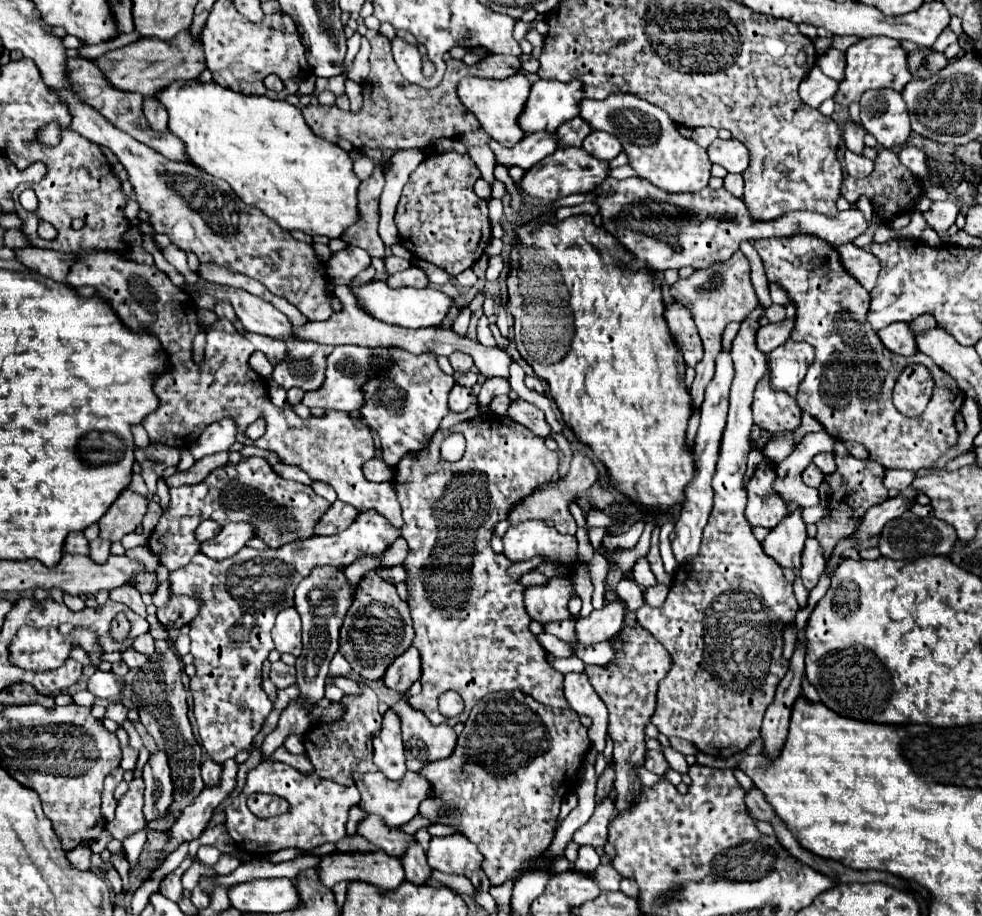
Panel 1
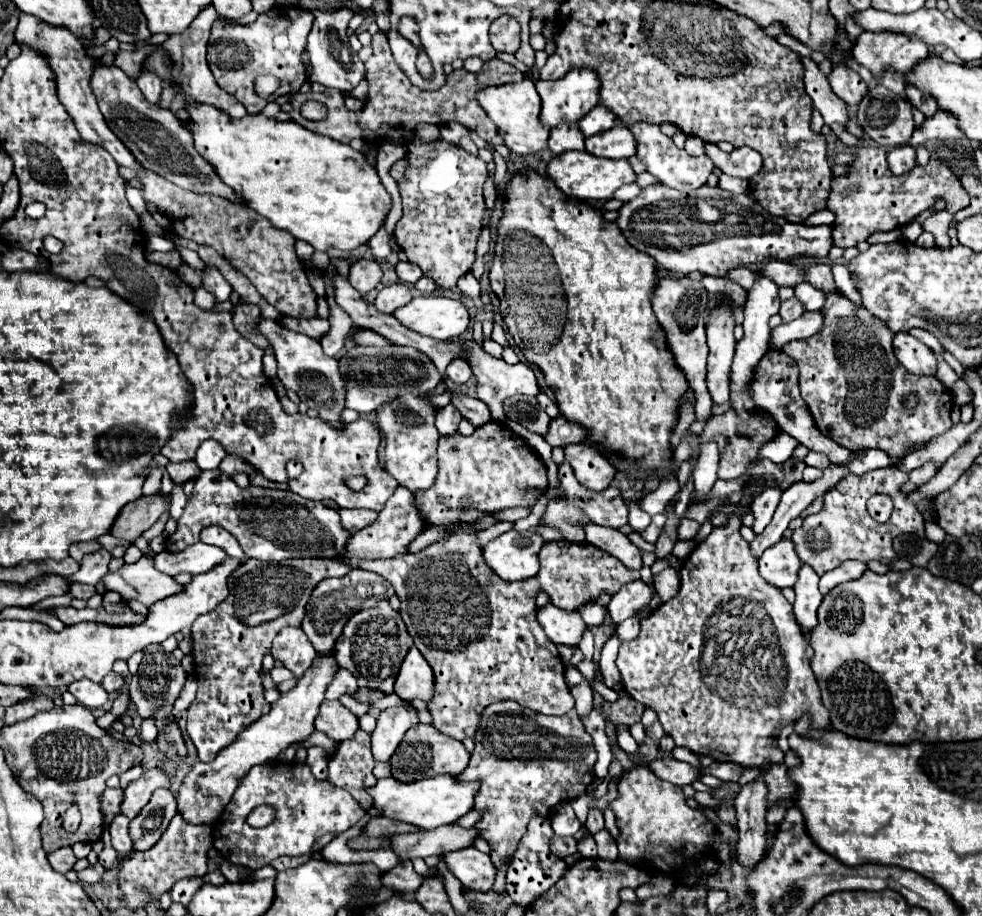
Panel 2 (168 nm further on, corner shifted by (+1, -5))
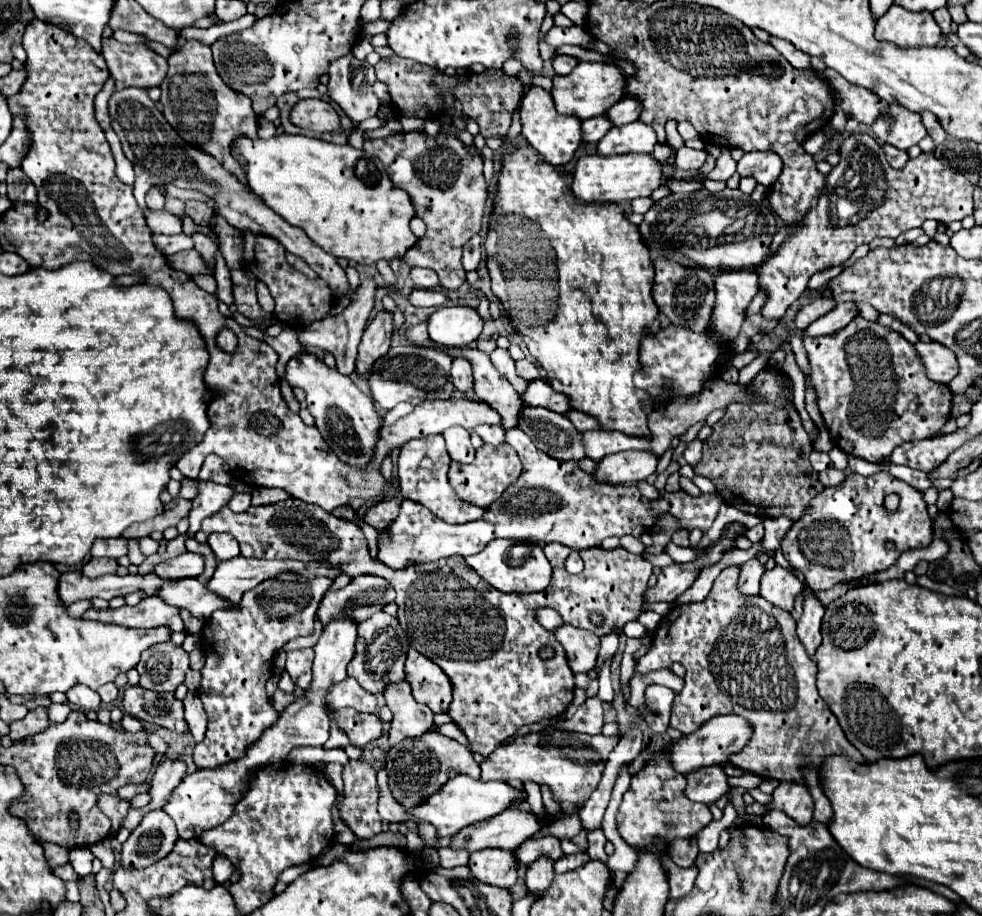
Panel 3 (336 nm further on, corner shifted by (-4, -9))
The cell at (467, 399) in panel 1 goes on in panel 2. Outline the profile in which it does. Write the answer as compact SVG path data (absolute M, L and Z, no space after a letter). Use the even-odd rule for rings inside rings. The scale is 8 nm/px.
M452 404L444 406L438 412L438 416L436 416L436 428L438 428L440 436L452 436L452 434L456 434L460 420L462 420L462 416L460 416L460 412Z

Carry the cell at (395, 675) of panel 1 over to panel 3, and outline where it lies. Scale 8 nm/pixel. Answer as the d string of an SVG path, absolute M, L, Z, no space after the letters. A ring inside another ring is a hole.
M411 648L405 662L405 674L417 702L427 704L435 714L447 712L451 702L451 684L435 662Z

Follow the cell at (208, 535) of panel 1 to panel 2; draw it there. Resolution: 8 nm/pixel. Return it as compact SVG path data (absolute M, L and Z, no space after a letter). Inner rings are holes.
M208 526L208 528L204 528L202 534L200 534L200 540L206 542L206 544L212 544L212 546L222 548L228 556L234 556L234 558L238 558L242 560L242 562L246 560L246 556L244 552L242 552L240 544L236 542L236 538L234 538L230 532L218 528L218 526Z

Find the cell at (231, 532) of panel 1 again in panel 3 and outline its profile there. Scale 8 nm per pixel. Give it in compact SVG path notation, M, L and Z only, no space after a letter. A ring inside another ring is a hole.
M185 552L177 558L159 562L153 572L163 580L175 580L175 578L195 578L203 574L203 570L205 570L205 556L195 552Z

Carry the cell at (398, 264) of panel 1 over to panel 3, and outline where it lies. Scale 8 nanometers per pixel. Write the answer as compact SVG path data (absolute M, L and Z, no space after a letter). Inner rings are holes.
M413 267L409 272L409 278L421 288L435 288L437 286L437 274L429 268Z

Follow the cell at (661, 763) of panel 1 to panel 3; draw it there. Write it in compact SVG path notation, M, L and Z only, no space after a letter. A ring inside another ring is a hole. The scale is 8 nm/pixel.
M705 766L693 772L687 772L687 786L685 796L693 802L713 804L717 802L725 792L729 792L727 776L721 766Z

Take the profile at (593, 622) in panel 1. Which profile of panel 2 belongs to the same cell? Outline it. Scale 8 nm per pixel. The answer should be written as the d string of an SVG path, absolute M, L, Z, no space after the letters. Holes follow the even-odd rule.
M642 580L628 582L626 586L622 586L622 590L618 590L618 594L614 594L614 598L608 604L610 620L618 624L630 616L636 616L636 612L640 612L644 606L650 604L654 594L656 594L654 586Z

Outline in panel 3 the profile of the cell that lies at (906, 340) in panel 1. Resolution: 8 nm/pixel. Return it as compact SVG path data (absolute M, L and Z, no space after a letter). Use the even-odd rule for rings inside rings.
M917 342L915 350L925 366L927 378L933 382L941 382L941 384L949 384L951 378L957 374L957 360L955 354L947 348L943 348L937 342Z

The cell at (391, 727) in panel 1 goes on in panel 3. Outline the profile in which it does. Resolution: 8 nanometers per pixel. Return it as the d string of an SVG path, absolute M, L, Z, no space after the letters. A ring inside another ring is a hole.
M399 682L385 690L387 708L393 712L393 720L389 726L389 746L403 742L405 738L417 738L433 728L433 712L427 706L419 704L411 696L411 688L407 682Z

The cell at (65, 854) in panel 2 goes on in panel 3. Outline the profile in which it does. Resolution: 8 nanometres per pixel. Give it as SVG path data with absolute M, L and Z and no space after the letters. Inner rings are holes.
M43 846L43 850L45 850L45 858L51 864L51 868L69 864L69 852L67 850L63 850L59 846Z

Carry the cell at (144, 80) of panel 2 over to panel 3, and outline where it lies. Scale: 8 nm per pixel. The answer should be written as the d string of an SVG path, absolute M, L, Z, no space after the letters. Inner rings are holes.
M115 38L103 40L103 56L115 78L115 90L123 86L159 86L167 74L167 60L145 44L121 44Z

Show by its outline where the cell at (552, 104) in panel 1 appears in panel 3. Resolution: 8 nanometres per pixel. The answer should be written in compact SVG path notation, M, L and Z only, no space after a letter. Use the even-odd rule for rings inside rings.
M581 62L567 76L555 76L551 96L555 102L555 110L565 116L575 116L579 120L601 116L615 102L623 98L623 74L615 64L603 62Z

